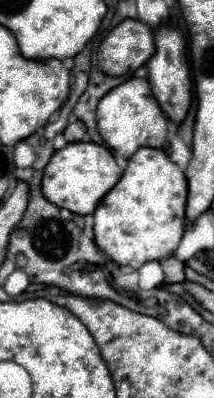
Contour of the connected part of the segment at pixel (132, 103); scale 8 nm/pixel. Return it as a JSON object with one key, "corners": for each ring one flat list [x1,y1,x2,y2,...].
{"corners":[[139,77,127,79,99,101,97,127,107,147,125,159,129,159,139,147,163,147,167,137,167,117,151,93,149,81]]}

